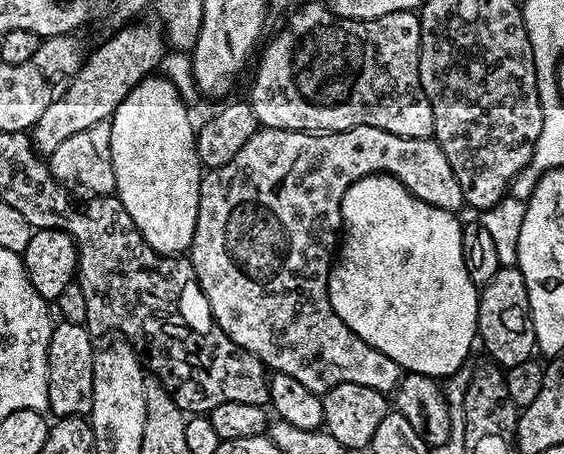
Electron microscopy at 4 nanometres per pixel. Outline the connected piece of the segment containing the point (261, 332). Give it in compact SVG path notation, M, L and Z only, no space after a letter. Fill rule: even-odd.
M356 126L352 130L324 132L321 134L289 132L279 128L259 127L258 132L252 134L252 138L248 138L248 142L241 148L240 154L236 154L236 158L232 158L232 162L228 162L219 168L209 169L202 178L196 230L188 249L188 259L194 265L195 276L198 279L199 286L202 287L203 293L210 303L214 321L219 328L224 330L224 334L228 334L228 338L232 338L232 342L236 342L236 346L256 354L256 358L260 358L267 369L283 372L290 375L291 378L297 378L303 386L308 386L308 390L319 394L326 392L332 386L343 384L344 382L356 382L360 386L372 386L372 390L390 394L397 389L398 383L400 383L404 375L404 370L399 364L392 362L392 358L380 354L380 350L368 346L368 342L360 339L338 317L336 310L332 310L332 302L328 294L330 269L336 259L336 249L339 247L340 233L342 232L342 199L344 194L348 190L348 186L352 186L352 182L360 182L360 178L377 176L379 174L395 176L413 196L428 202L432 206L440 206L444 210L453 213L459 211L458 207L463 207L464 201L462 191L460 190L460 182L456 182L456 174L452 174L452 166L445 154L442 153L440 145L433 139L417 140L416 138L404 138L403 136L392 134L388 130L380 130L372 126Z

